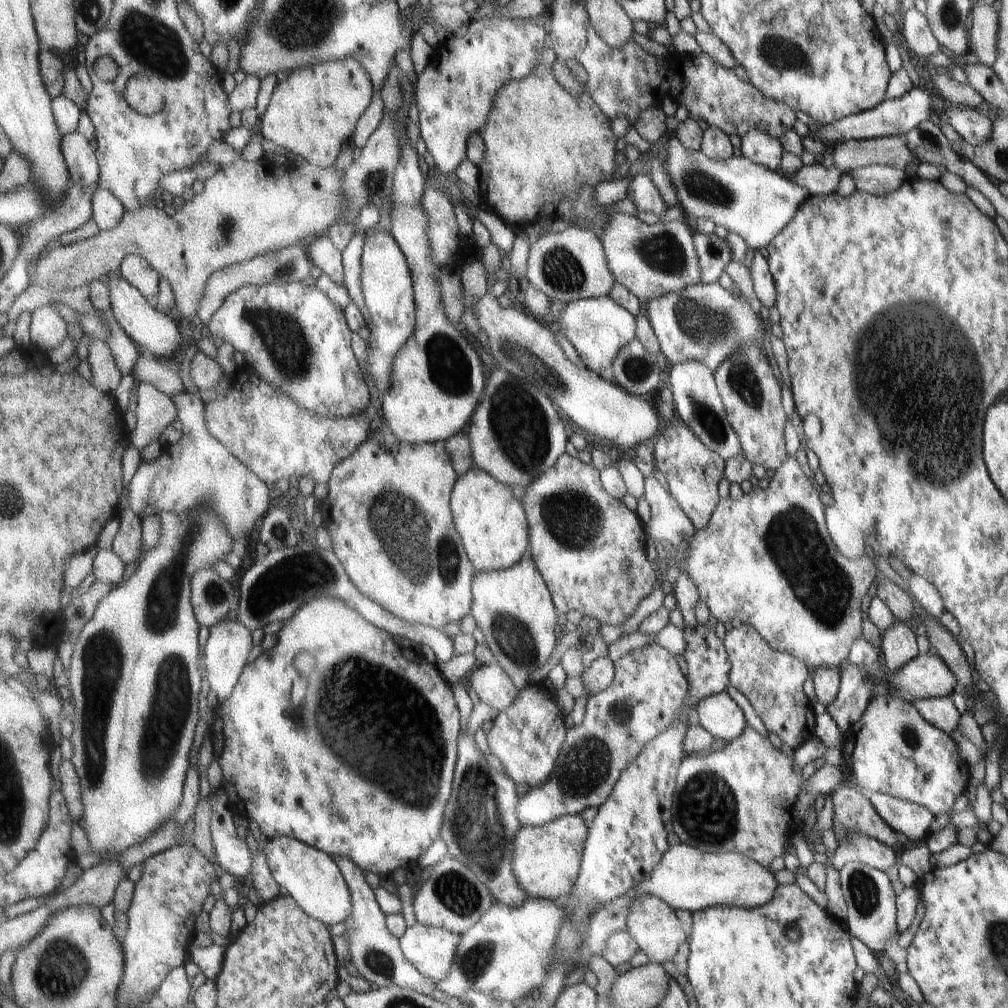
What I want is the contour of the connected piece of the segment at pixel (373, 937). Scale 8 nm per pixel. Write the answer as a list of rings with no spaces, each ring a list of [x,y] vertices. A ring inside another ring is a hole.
[[[336,856],[336,863],[344,873],[345,880],[352,888],[354,896],[354,913],[347,919],[343,936],[346,938],[350,953],[350,963],[356,968],[359,975],[376,984],[377,987],[400,986],[429,995],[439,989],[434,980],[419,972],[403,952],[400,940],[389,931],[386,915],[377,902],[374,890],[365,880],[365,871],[348,856]]]

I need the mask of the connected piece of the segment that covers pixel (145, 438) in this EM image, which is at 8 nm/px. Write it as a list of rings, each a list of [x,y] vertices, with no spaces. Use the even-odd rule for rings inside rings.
[[[139,383],[136,414],[137,423],[129,438],[130,445],[139,453],[151,442],[157,442],[163,430],[178,417],[171,397],[147,383]]]

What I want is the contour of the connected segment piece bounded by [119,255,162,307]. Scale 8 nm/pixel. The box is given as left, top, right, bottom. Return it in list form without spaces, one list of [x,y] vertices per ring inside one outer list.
[[[129,255],[122,260],[119,276],[132,284],[150,305],[156,307],[159,302],[160,272],[149,261],[139,255]]]

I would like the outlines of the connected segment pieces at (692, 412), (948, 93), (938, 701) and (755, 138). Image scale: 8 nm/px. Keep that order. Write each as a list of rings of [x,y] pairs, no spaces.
[[[685,361],[672,365],[668,374],[676,412],[683,422],[725,460],[740,452],[740,441],[726,419],[724,400],[716,383],[715,373],[703,361]]]
[[[939,70],[931,79],[931,87],[941,94],[945,102],[960,107],[977,108],[981,106],[983,99],[969,85],[960,84],[949,77],[944,70]]]
[[[904,696],[903,699],[909,701],[917,712],[926,721],[929,721],[929,724],[936,726],[945,734],[951,734],[953,730],[957,729],[960,714],[951,703],[950,697],[913,699]]]
[[[759,128],[748,131],[740,139],[740,151],[744,157],[772,171],[780,167],[783,149],[778,139]]]

